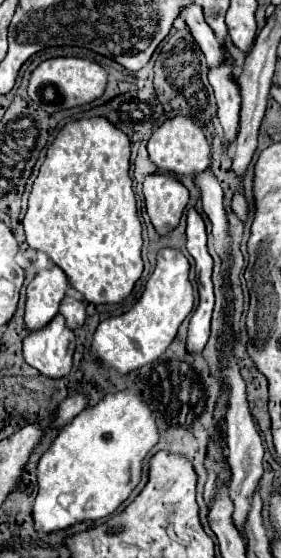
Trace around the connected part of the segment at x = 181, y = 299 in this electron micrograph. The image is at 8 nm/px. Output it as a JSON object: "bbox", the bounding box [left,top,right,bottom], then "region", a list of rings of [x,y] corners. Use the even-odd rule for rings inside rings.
{"bbox":[92,247,194,373],"region":[[[162,247],[158,251],[156,271],[150,275],[144,295],[124,315],[102,321],[92,339],[92,351],[106,367],[114,367],[118,373],[130,373],[142,365],[158,359],[162,351],[172,343],[180,323],[190,315],[194,307],[194,289],[190,283],[190,263],[182,251]]]}

